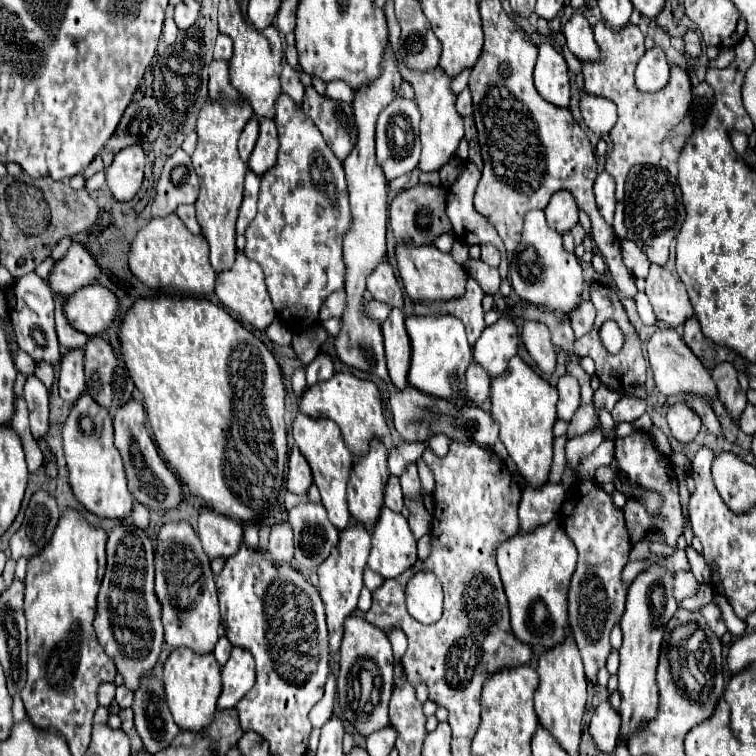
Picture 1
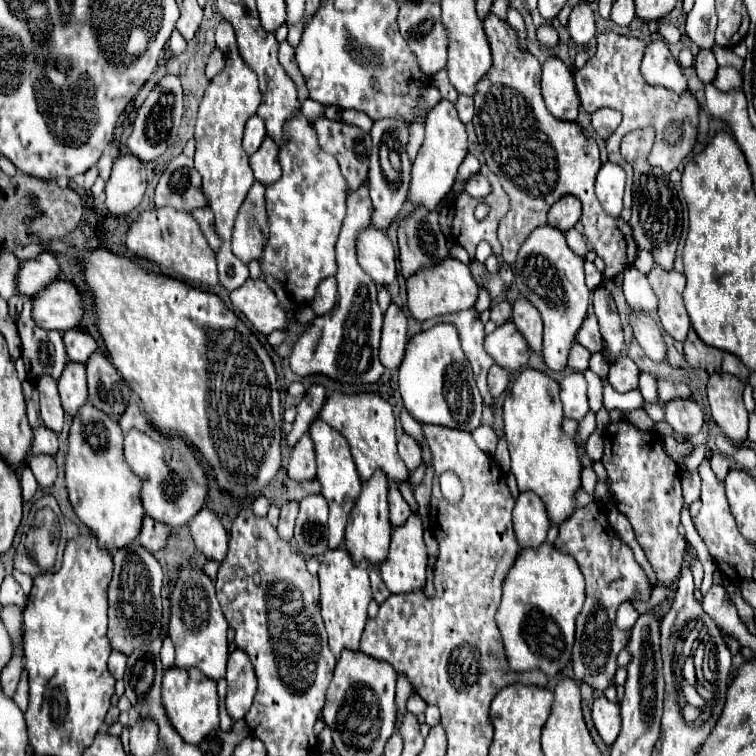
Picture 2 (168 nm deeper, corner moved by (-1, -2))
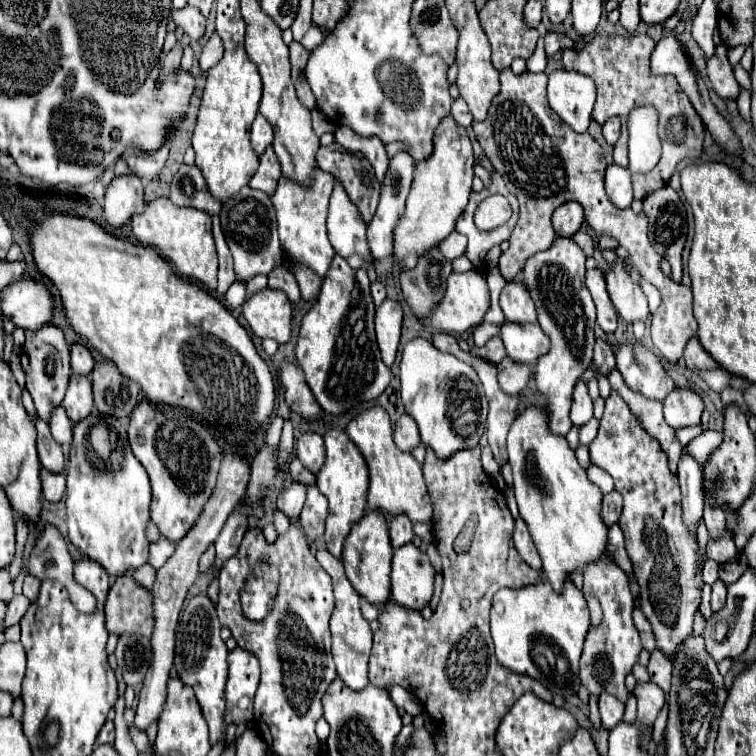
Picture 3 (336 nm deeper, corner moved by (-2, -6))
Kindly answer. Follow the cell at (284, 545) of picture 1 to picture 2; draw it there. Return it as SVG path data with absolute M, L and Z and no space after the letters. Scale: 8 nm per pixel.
M288 501L288 503L284 503L284 507L282 507L282 511L280 511L278 527L276 527L278 535L280 535L284 541L292 541L296 515L298 515L298 503L296 503L296 501Z

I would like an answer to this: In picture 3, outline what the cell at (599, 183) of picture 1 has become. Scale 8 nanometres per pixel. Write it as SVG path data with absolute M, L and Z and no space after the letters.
M609 165L605 171L605 189L609 199L619 207L627 209L633 201L633 187L631 187L631 169L623 169L619 165Z

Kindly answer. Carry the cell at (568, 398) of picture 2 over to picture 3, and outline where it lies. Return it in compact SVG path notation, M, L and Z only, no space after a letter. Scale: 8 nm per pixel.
M579 381L575 385L575 393L573 393L573 405L571 405L571 421L573 425L581 427L585 425L589 419L593 417L593 399L587 393L587 385L583 381Z

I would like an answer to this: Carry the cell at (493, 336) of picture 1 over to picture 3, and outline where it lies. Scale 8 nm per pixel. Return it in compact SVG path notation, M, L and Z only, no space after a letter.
M511 323L501 327L501 339L507 357L519 363L535 363L541 355L549 351L549 337L539 323Z

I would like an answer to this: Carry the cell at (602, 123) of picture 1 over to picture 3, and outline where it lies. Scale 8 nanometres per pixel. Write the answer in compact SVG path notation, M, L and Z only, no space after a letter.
M611 117L609 121L605 121L603 125L603 137L609 145L615 145L615 141L619 139L619 133L621 133L621 123L617 117Z

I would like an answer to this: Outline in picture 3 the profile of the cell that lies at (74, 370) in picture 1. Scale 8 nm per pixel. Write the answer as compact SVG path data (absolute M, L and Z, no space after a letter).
M73 375L69 379L69 389L63 399L63 407L67 411L67 417L73 423L83 421L93 411L93 395L91 395L91 381L89 377Z

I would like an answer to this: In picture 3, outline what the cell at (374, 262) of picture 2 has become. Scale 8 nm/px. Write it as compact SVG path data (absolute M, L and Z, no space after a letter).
M335 179L331 199L329 199L329 217L327 217L327 231L333 249L341 257L349 257L351 253L359 253L367 257L373 265L373 257L367 245L367 225L357 213L357 207L351 203L347 191L343 189L341 181Z

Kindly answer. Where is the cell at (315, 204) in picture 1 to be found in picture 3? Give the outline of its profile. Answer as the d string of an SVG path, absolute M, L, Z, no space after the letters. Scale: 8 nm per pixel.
M315 169L313 173L313 185L311 187L301 187L287 177L281 177L277 191L273 193L271 201L277 211L277 221L279 221L279 239L281 245L299 261L307 263L319 277L325 277L329 269L329 261L335 255L333 245L329 245L327 239L327 203L329 203L329 193L333 187L333 175L325 173L321 169Z

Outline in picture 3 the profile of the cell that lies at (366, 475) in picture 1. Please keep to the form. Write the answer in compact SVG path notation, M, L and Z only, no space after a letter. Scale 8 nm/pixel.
M367 513L357 525L353 525L351 533L345 539L343 565L351 585L371 605L383 607L391 599L391 557L393 547L389 541L387 521L381 519L381 513Z

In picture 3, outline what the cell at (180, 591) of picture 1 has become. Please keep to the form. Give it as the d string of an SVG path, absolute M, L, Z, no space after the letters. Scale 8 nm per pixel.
M207 595L193 597L181 611L175 645L175 669L179 679L195 691L201 713L209 725L211 745L225 741L225 681L227 681L227 647L219 635L221 625L215 605Z

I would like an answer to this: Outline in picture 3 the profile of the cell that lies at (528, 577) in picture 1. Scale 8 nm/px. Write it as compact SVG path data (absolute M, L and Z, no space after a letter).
M541 581L539 585L525 589L499 589L493 597L491 605L491 635L495 643L495 655L507 669L537 679L545 685L553 695L571 697L579 691L579 657L583 651L583 641L589 631L589 609L583 599L583 593L575 587L575 583L567 581L563 593L555 593L549 581Z

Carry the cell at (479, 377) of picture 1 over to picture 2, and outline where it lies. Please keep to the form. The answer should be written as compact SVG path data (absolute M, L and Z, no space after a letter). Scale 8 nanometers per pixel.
M492 365L490 371L488 371L488 389L490 389L490 395L496 399L500 397L510 385L510 373L506 369L500 369L498 365Z

